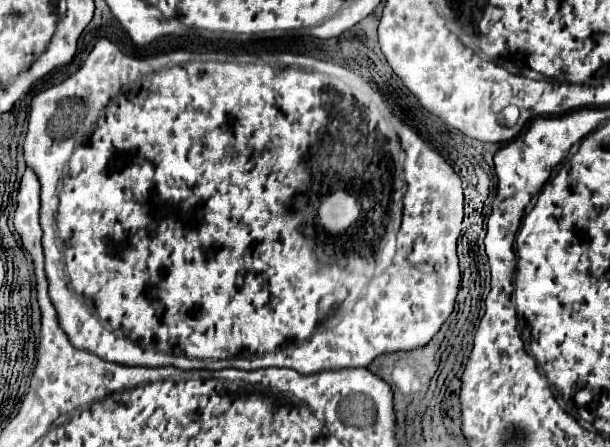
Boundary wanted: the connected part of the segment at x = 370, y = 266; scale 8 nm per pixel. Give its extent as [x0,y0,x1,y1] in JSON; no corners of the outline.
[23,38,463,374]

